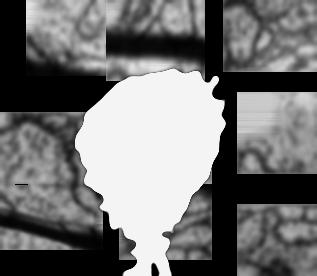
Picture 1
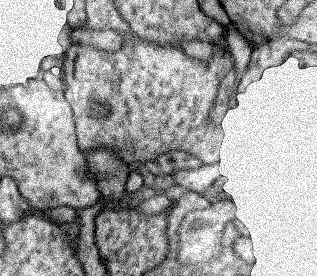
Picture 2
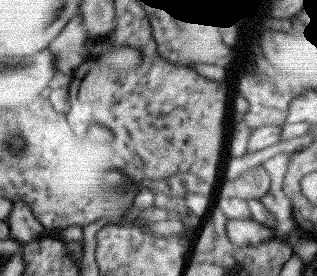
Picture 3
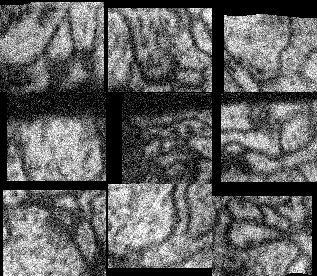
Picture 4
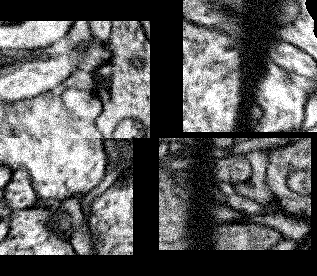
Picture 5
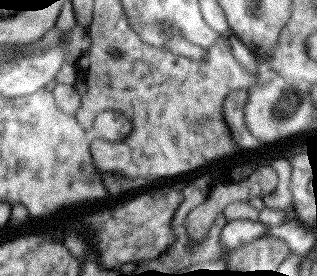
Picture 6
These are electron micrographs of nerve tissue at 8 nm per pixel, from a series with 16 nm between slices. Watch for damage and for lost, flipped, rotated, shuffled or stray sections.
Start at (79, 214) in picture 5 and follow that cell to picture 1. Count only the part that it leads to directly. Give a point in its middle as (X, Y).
(57, 121)

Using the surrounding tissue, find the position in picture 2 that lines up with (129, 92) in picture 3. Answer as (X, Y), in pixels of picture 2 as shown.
(127, 70)

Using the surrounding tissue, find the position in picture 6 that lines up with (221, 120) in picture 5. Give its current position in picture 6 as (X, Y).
(186, 144)

